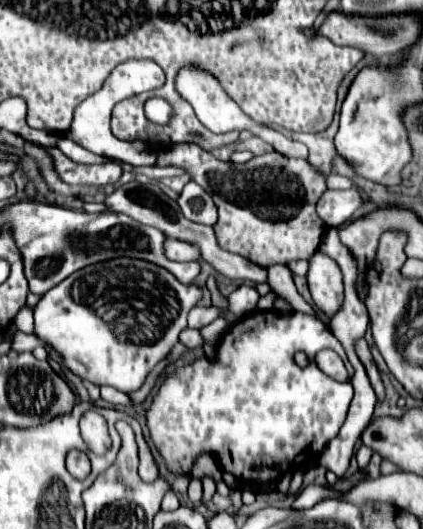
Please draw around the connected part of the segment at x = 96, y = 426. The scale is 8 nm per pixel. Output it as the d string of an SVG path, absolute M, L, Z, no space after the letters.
M86 412L80 420L80 432L84 442L96 454L104 454L110 448L110 436L106 420L98 412Z

